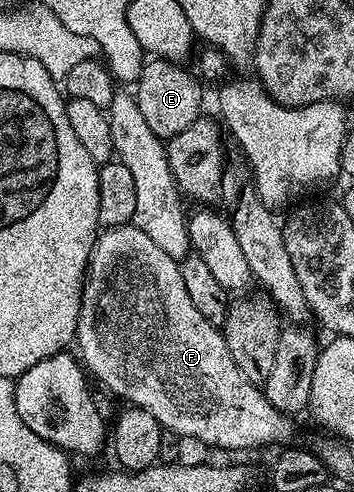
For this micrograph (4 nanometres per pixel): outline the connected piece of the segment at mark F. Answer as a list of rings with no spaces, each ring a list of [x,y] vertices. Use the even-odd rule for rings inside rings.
[[[125,226],[122,228],[105,228],[96,237],[96,245],[92,247],[92,253],[88,259],[88,271],[84,274],[84,289],[80,299],[80,309],[78,310],[78,326],[76,327],[75,347],[80,347],[78,351],[79,359],[83,367],[87,369],[93,377],[97,376],[101,380],[103,387],[107,389],[113,397],[128,400],[131,407],[146,410],[146,414],[154,414],[158,418],[161,428],[169,432],[177,432],[178,435],[189,435],[198,438],[199,441],[208,444],[209,449],[225,448],[228,452],[236,452],[239,448],[260,448],[263,444],[280,444],[276,446],[288,446],[293,443],[292,435],[296,428],[292,425],[293,417],[286,412],[280,412],[264,397],[261,385],[251,384],[234,366],[234,358],[230,358],[230,350],[224,341],[224,333],[219,327],[206,318],[202,318],[200,311],[194,307],[194,302],[190,298],[190,293],[186,290],[186,282],[182,282],[179,263],[166,254],[166,250],[161,250],[157,244],[150,242],[142,230],[135,226]]]

